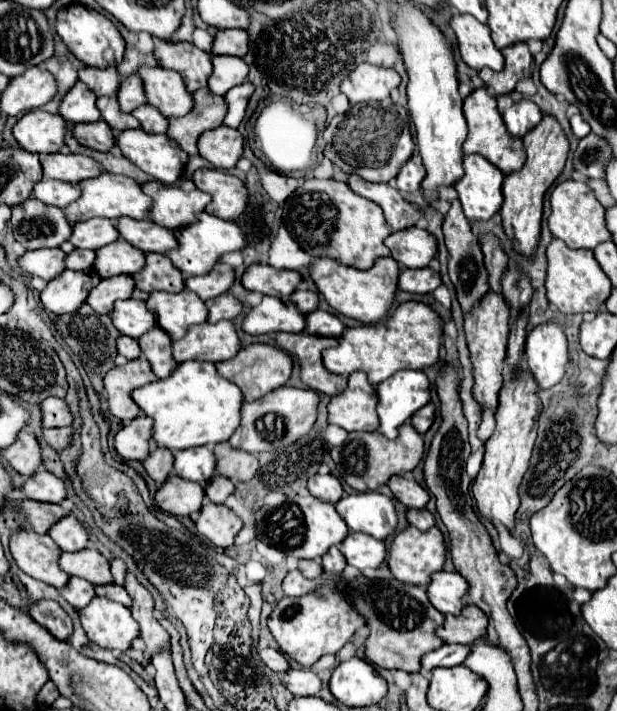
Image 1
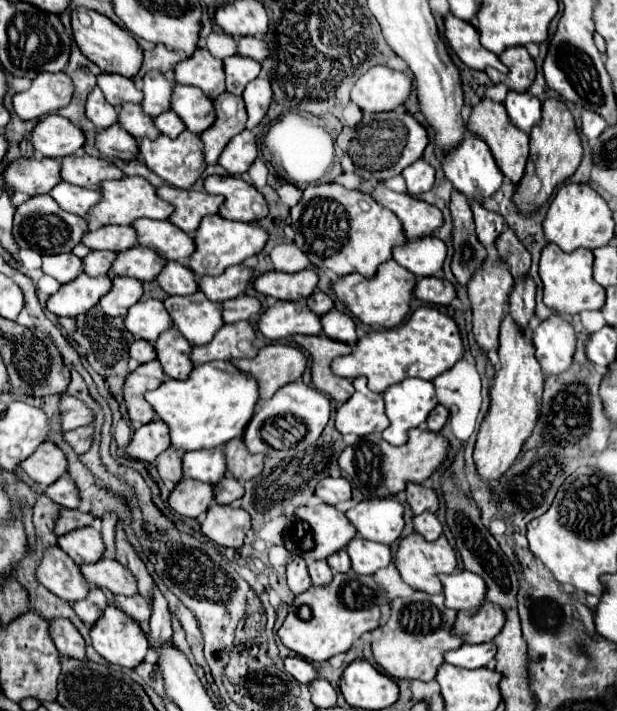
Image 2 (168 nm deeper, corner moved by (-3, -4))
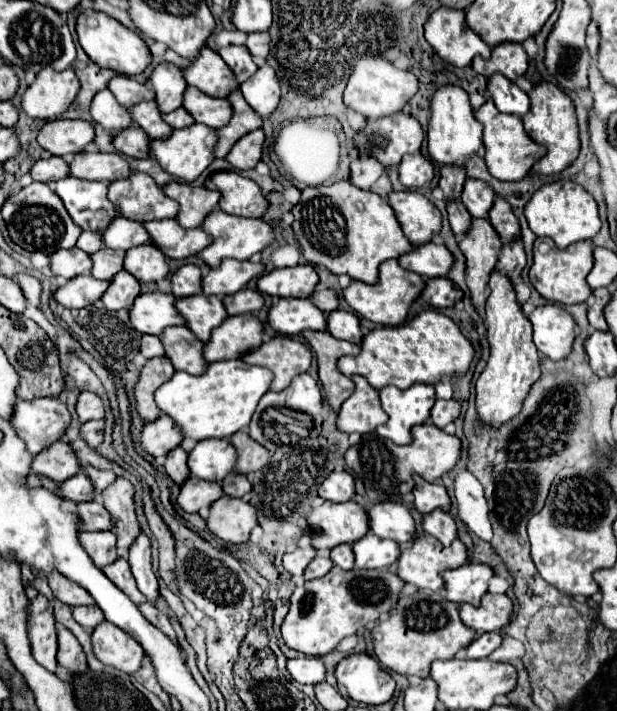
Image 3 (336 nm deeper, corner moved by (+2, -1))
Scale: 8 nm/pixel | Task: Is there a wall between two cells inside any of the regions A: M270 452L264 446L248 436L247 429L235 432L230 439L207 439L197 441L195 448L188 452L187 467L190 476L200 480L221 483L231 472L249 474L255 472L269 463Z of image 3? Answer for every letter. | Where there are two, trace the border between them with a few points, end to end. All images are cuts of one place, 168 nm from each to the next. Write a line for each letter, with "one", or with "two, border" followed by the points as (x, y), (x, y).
A: two, border (230, 439), (230, 444), (235, 450), (234, 471)

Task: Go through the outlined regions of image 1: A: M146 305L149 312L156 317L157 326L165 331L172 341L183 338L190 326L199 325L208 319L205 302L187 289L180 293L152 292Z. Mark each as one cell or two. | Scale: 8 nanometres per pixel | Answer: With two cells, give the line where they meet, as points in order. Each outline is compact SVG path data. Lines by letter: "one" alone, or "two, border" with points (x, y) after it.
A: one

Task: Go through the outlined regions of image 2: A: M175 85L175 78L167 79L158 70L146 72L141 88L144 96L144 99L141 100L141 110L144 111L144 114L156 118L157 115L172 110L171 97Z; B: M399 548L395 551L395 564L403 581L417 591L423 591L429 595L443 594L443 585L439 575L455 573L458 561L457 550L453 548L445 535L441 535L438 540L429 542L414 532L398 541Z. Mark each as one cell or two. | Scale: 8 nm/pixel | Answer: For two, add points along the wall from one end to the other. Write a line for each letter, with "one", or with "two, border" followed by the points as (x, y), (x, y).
A: one
B: one

